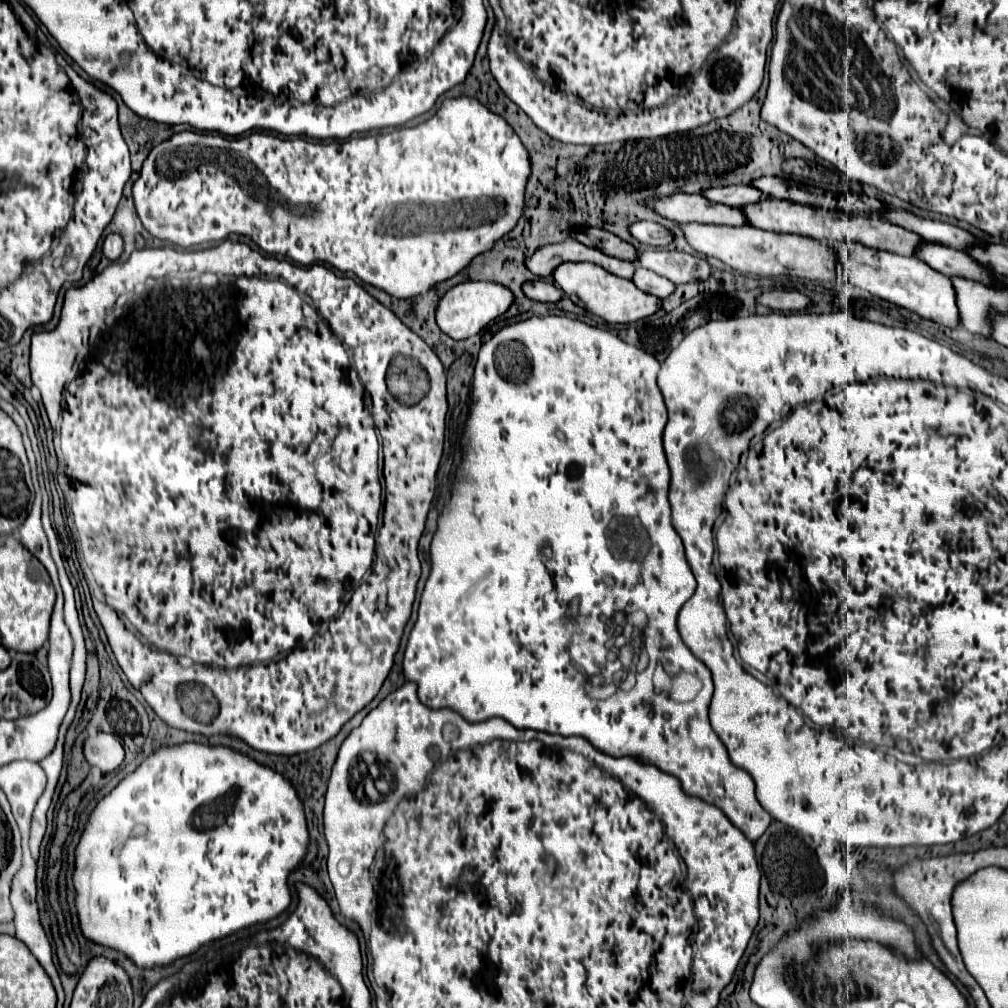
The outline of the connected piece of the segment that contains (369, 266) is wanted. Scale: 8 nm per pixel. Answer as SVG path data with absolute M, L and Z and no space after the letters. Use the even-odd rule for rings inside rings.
M462 96L462 98L444 100L440 110L430 120L426 120L418 126L400 128L400 130L394 130L388 134L376 134L376 136L356 136L356 138L336 142L336 144L334 142L332 144L318 144L318 142L314 144L314 142L306 142L304 138L280 140L278 136L270 136L270 134L252 134L246 138L228 140L224 136L180 132L180 134L174 134L170 140L152 148L152 152L144 160L138 180L134 182L132 194L134 194L134 204L138 210L138 216L144 224L144 228L154 238L170 240L182 248L188 248L188 246L196 246L202 242L224 240L224 238L228 238L228 234L244 234L244 236L250 236L268 254L272 254L272 244L310 244L310 252L280 252L280 254L286 258L292 258L298 264L326 262L342 272L354 272L360 280L388 292L390 296L414 298L414 296L426 292L428 288L432 288L434 284L454 276L460 268L468 266L468 262L476 254L490 250L496 240L500 240L506 232L510 232L516 226L516 222L522 214L522 206L524 206L524 184L528 180L528 174L530 174L528 152L522 146L516 132L512 130L512 126L506 124L504 118L492 114L486 106L478 104L478 100ZM416 206L436 212L436 220L432 226L434 232L410 232L410 210L414 210Z

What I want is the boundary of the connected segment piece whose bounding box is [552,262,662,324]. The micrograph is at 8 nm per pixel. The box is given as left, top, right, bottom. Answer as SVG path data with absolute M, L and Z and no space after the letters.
M568 262L568 264L560 264L560 268L556 268L556 272L552 274L554 282L562 288L562 292L580 308L588 310L594 316L604 318L610 324L628 324L628 322L636 322L640 318L646 318L650 314L654 314L662 300L656 296L650 296L642 290L638 290L634 286L632 280L624 280L618 278L610 272L604 272L604 268L590 264L590 262Z

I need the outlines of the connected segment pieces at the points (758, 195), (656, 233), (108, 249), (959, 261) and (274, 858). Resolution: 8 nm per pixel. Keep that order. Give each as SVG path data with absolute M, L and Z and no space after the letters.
M740 184L740 186L724 186L724 188L706 188L702 192L702 196L706 196L708 200L716 200L720 204L734 206L734 208L766 198L766 194L762 194L760 190L756 190L752 186L744 186L744 184Z
M634 222L628 226L628 230L642 244L668 246L672 242L672 234L656 222Z
M108 234L108 236L104 238L102 250L104 250L104 254L106 254L110 260L116 260L116 258L122 254L122 236L120 236L120 234Z
M924 242L924 244L920 244L920 252L916 252L916 256L944 276L962 276L962 278L980 280L984 284L998 286L994 276L988 270L984 270L980 264L976 264L966 252L960 252L954 248L944 248L944 244Z
M198 742L160 746L132 774L122 778L114 786L114 790L108 792L88 814L86 826L82 830L80 842L74 852L76 858L74 858L74 874L72 874L72 882L76 888L74 904L76 904L80 930L86 940L100 944L108 950L122 952L142 970L170 966L176 960L198 952L204 944L222 940L244 928L268 922L280 916L284 910L288 910L292 902L288 876L300 868L306 852L308 852L308 824L306 824L304 804L300 796L296 796L296 788L292 788L286 776L280 776L280 772L272 772L272 768L264 768L264 764L256 764L250 756L244 756L240 750L228 746L208 746Z

